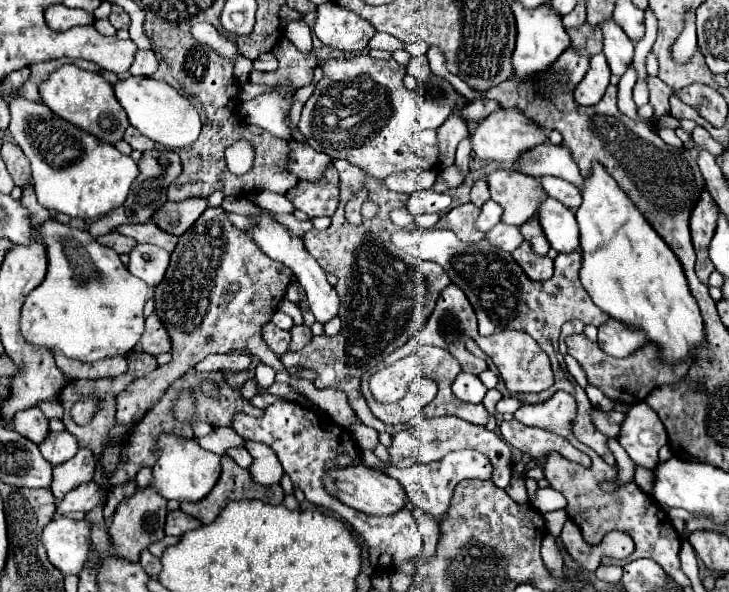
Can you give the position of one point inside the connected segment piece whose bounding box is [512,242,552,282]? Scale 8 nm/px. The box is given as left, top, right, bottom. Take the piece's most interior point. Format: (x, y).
(537, 267)

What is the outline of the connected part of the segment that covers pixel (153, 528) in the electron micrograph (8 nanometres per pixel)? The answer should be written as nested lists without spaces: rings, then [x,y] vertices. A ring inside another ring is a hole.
[[[138,488],[128,500],[122,500],[114,512],[114,520],[108,528],[112,540],[114,540],[114,548],[116,554],[130,560],[130,562],[138,562],[140,560],[140,552],[146,550],[152,542],[162,540],[164,538],[164,520],[166,520],[168,508],[166,508],[166,500],[156,492],[156,488]]]

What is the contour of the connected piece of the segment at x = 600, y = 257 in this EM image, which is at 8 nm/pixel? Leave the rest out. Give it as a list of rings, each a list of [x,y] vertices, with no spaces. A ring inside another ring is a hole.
[[[598,162],[584,178],[580,196],[582,204],[576,210],[582,246],[580,280],[594,304],[608,316],[644,330],[648,342],[660,344],[668,362],[698,356],[704,346],[704,324],[674,252]]]

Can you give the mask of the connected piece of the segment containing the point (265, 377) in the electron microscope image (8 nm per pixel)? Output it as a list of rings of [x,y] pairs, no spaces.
[[[260,363],[255,369],[255,379],[263,388],[267,388],[275,382],[275,375],[275,371],[263,363]]]

